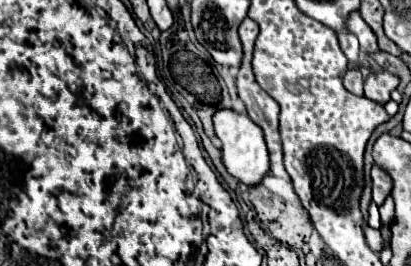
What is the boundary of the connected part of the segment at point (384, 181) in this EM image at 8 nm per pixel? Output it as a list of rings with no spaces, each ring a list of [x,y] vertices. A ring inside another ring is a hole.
[[[373,168],[371,170],[371,182],[373,182],[373,200],[377,200],[377,204],[381,206],[385,196],[391,192],[391,178],[383,174],[383,170]]]

